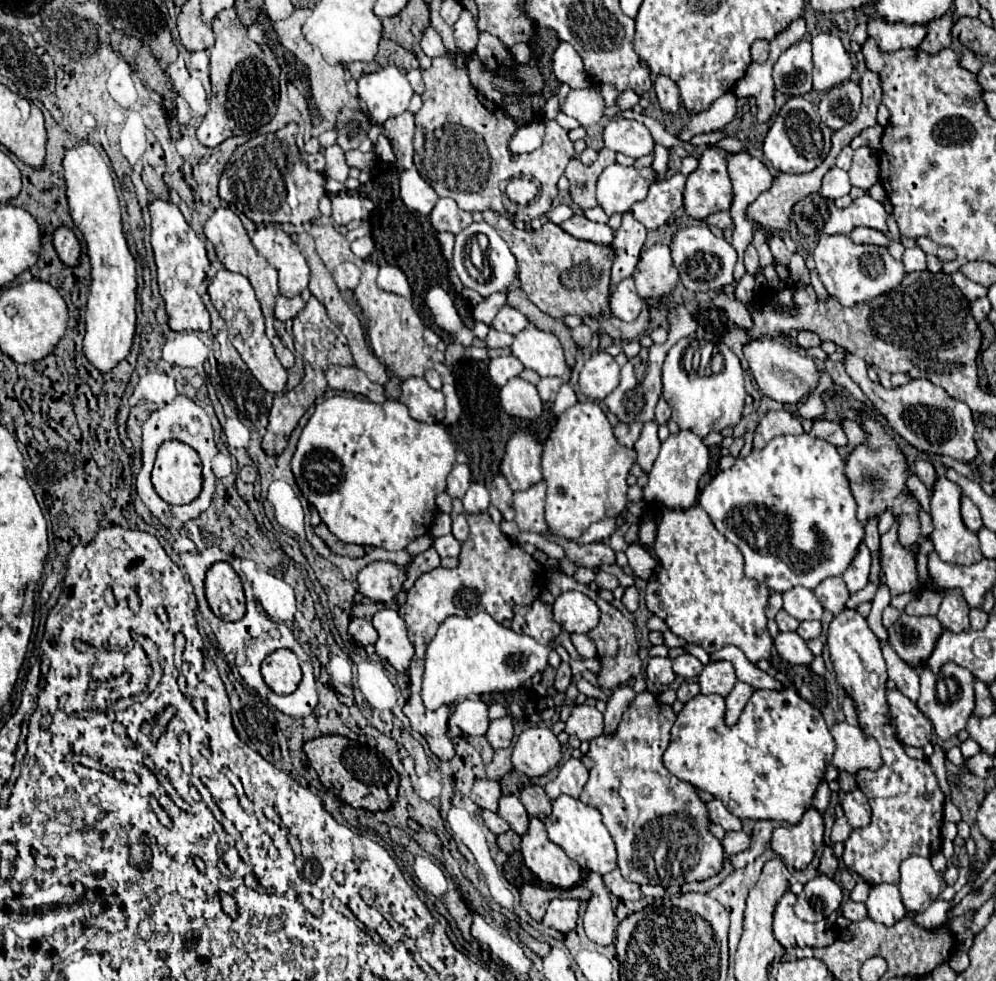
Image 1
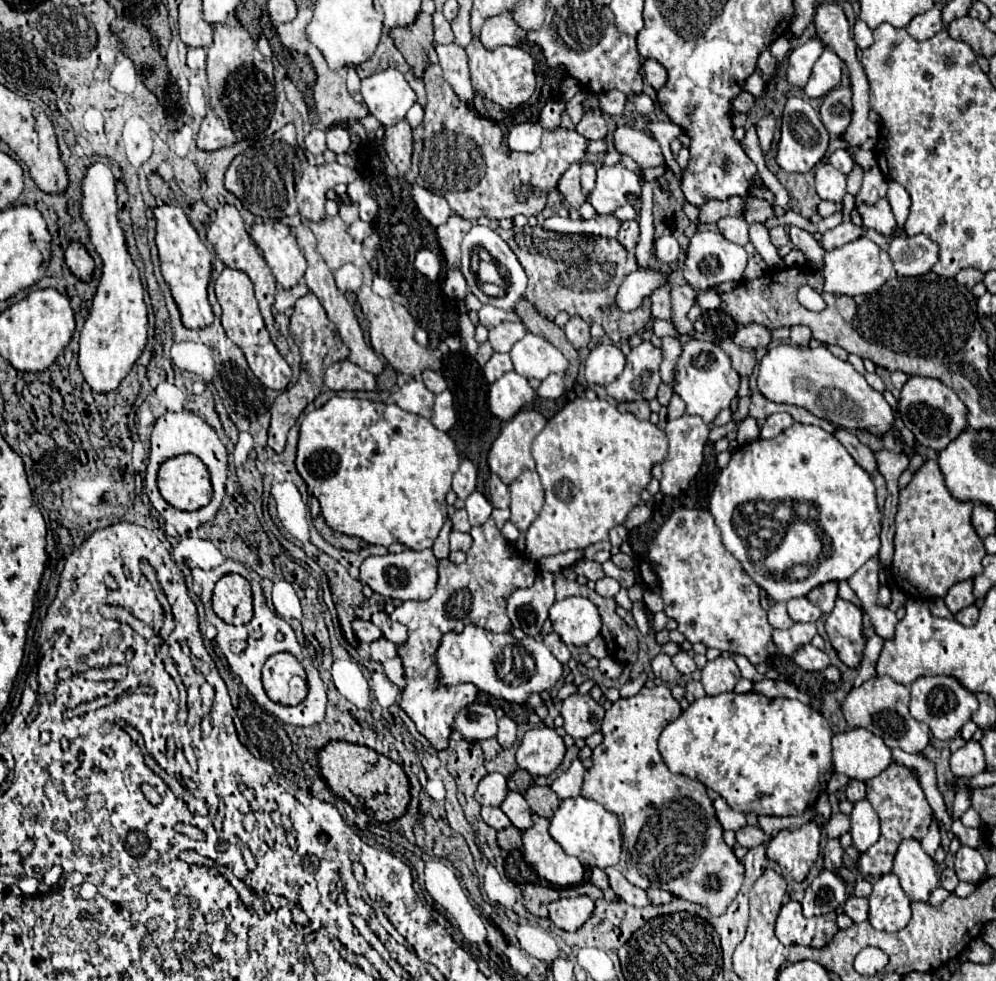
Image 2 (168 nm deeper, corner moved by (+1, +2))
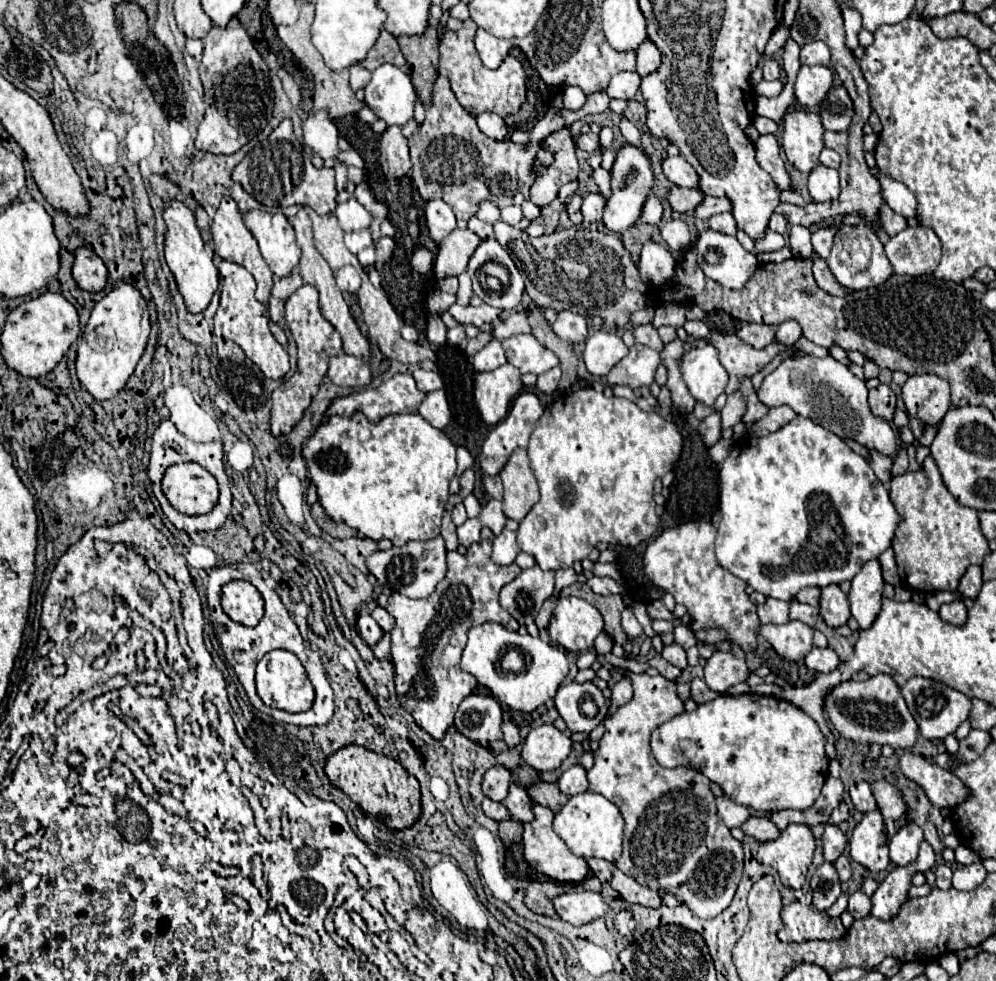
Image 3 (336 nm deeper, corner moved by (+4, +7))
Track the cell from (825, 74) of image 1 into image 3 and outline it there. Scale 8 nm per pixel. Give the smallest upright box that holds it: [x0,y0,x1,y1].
[795,66,833,108]

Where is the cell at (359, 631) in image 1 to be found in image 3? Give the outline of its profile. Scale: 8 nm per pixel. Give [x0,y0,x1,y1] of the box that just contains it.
[359,614,385,648]

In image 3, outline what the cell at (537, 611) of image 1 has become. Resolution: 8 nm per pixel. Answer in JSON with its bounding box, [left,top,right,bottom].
[499,566,555,626]

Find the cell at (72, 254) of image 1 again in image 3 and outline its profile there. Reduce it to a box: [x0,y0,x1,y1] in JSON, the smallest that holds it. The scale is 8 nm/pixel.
[73,248,107,294]

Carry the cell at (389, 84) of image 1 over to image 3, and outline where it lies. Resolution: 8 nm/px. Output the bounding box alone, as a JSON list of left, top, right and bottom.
[365,64,417,126]

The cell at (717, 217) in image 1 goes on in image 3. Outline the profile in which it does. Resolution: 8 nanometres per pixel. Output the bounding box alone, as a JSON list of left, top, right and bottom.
[709,212,737,236]

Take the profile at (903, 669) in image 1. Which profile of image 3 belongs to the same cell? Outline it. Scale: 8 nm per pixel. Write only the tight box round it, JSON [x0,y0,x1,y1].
[848,560,883,628]

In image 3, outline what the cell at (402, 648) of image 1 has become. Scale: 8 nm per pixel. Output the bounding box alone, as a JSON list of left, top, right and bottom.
[371,606,393,632]

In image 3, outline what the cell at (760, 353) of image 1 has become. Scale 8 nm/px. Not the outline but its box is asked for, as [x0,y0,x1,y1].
[757,356,897,456]

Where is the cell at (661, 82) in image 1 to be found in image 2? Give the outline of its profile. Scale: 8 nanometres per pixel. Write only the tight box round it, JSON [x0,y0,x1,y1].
[644,59,668,91]

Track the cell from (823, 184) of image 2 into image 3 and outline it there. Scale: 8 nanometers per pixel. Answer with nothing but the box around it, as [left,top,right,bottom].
[809,164,839,202]

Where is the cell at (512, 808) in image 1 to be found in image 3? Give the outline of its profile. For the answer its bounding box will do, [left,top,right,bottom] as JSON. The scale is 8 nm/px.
[503,784,533,822]

